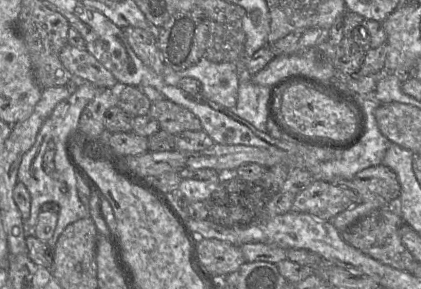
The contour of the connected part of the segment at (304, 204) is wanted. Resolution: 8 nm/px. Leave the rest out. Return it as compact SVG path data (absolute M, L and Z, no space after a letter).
M315 180L296 195L291 211L307 213L330 222L339 213L357 203L358 196L351 189L324 180Z

